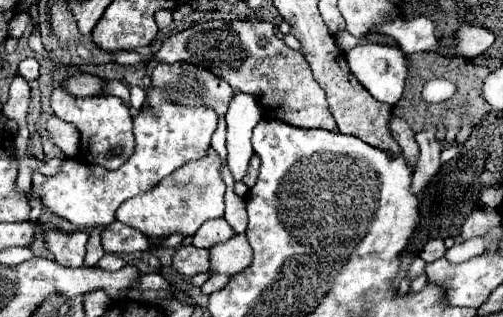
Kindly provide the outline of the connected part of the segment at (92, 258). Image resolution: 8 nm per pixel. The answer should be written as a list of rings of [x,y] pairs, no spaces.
[[[102,226],[94,228],[94,232],[90,234],[90,240],[86,244],[86,258],[84,258],[84,266],[96,266],[96,262],[104,256],[104,250],[100,246],[100,232]]]

